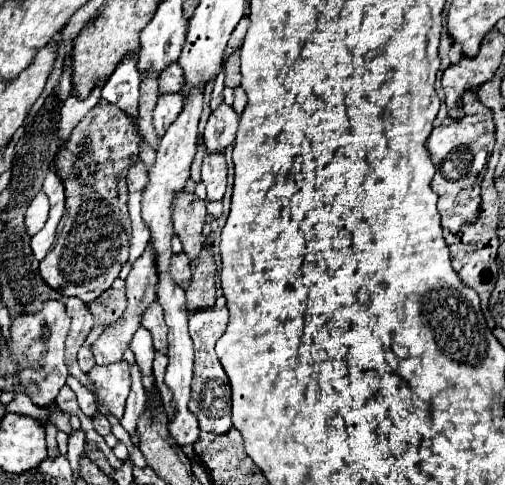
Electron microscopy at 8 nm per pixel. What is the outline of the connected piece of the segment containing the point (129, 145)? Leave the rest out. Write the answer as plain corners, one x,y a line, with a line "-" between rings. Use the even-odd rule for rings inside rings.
99,100
85,118
73,128
71,138
63,142
53,162
53,168
63,180
65,186
65,214
57,226
57,234
49,254
41,260
39,272
49,282
49,286
57,288
63,296
77,296
85,304
93,302
99,294
111,288
113,280
119,276
121,266
129,258
129,240
131,240
131,220
127,214
127,172
133,164
137,164
141,148
141,138
133,118
119,110
115,104

